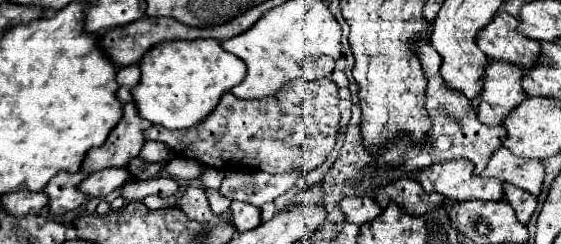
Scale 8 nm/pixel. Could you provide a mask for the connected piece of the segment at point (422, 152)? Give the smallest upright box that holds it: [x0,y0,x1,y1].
[382,27,506,173]

